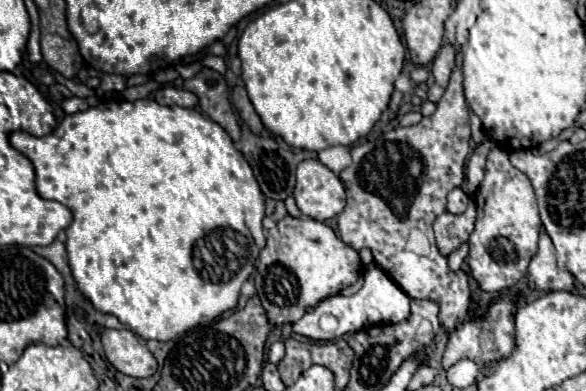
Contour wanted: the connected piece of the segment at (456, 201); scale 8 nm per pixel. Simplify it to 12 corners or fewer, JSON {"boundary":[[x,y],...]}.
{"boundary":[[462,188],[448,194],[448,212],[462,214],[468,196]]}

